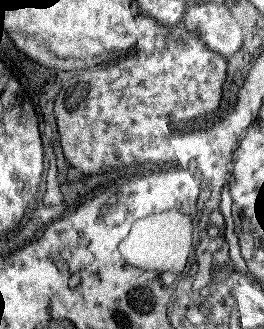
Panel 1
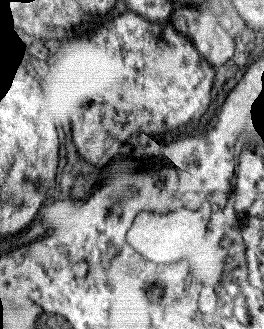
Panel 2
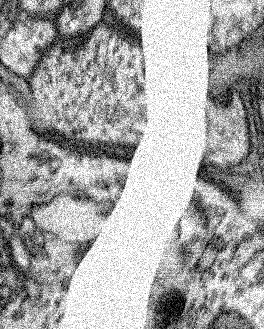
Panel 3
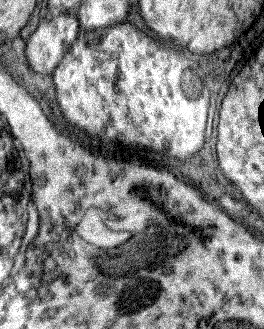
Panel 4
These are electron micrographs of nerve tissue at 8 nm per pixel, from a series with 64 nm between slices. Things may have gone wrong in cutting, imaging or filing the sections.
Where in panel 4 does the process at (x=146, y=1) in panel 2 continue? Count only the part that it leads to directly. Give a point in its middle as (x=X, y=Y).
(x=105, y=5)

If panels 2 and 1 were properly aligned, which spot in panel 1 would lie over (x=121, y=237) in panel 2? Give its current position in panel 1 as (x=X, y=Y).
(x=115, y=246)

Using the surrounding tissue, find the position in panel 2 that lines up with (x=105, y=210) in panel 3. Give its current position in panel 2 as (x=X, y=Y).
(x=146, y=226)

